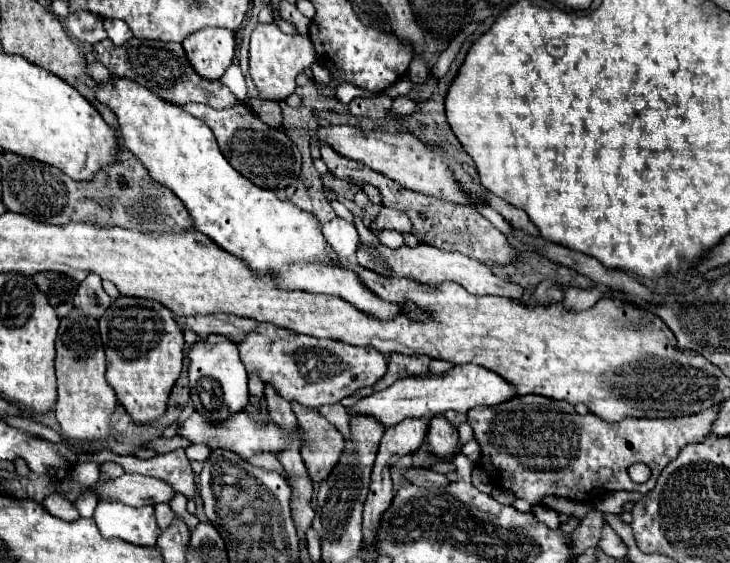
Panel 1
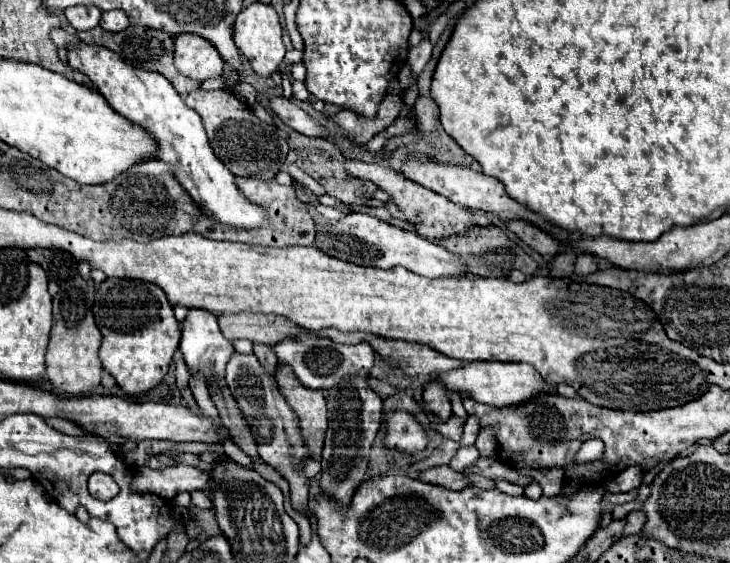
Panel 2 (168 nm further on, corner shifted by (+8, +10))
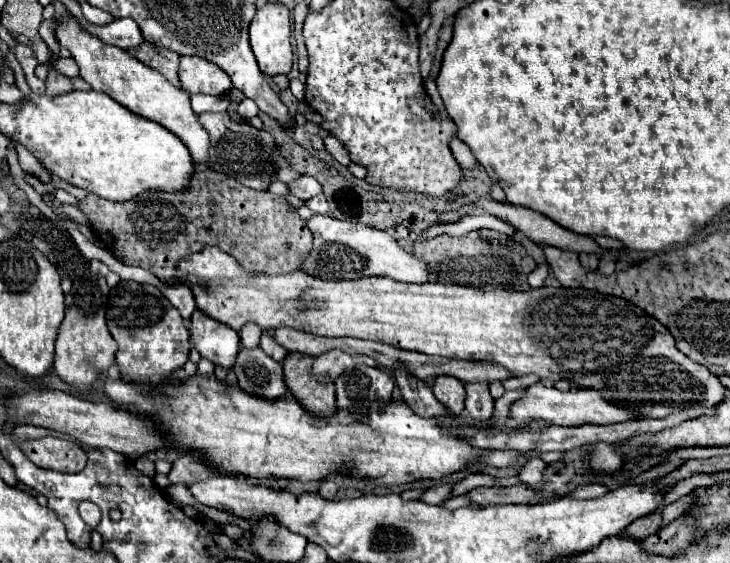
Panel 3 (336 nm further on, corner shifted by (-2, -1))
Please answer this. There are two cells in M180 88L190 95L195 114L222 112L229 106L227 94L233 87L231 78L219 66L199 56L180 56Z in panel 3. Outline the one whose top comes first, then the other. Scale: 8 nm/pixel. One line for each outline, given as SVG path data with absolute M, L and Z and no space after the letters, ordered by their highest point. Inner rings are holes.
M180 56L180 88L188 94L227 95L233 87L231 78L219 66L199 56Z
M190 94L190 103L195 114L204 114L205 112L222 112L229 106L229 98L225 94L220 96L209 94Z

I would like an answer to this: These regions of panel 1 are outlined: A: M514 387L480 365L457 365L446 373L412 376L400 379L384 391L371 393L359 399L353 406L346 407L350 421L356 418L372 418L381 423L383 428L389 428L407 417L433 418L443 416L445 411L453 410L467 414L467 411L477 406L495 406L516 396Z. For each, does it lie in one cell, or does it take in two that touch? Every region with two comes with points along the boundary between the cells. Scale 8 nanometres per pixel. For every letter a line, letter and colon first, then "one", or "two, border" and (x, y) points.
A: one

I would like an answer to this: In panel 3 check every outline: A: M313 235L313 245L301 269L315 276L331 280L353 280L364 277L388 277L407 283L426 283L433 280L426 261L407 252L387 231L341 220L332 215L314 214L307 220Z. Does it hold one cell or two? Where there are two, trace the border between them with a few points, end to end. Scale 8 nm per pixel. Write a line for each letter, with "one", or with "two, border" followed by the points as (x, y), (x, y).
A: one

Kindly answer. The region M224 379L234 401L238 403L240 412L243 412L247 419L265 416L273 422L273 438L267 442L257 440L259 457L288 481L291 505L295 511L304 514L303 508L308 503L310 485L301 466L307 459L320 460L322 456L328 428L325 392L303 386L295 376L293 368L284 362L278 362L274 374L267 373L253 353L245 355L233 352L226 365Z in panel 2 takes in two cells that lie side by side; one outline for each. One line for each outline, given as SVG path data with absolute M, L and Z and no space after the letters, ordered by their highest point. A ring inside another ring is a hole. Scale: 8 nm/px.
M233 352L233 356L230 357L226 365L224 379L231 390L234 401L238 403L240 412L243 412L247 419L265 416L273 422L273 438L267 442L257 440L259 457L288 481L291 505L295 511L304 514L303 508L308 503L310 485L309 478L303 474L301 466L304 461L312 458L312 456L307 444L302 439L297 414L286 403L274 374L267 373L253 353L245 355Z
M278 362L274 376L286 403L297 414L302 439L312 458L320 460L328 428L325 392L303 386L293 368L284 362Z

